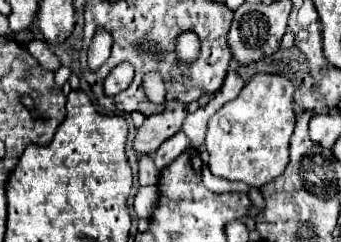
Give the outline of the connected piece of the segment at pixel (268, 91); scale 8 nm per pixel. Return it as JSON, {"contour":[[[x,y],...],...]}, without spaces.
{"contour":[[[256,73],[240,91],[240,95],[228,101],[218,113],[214,113],[208,121],[206,133],[206,149],[210,153],[210,171],[216,177],[244,181],[252,187],[262,187],[266,181],[274,181],[274,177],[282,175],[288,165],[288,145],[294,131],[296,115],[294,115],[294,83],[286,75],[274,73]]]}

